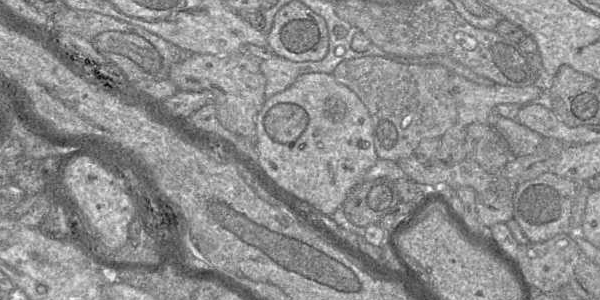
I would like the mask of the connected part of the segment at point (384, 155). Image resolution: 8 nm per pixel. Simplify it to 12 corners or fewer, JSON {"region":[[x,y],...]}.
{"region":[[342,61],[379,159],[413,156],[457,122],[441,65]]}

